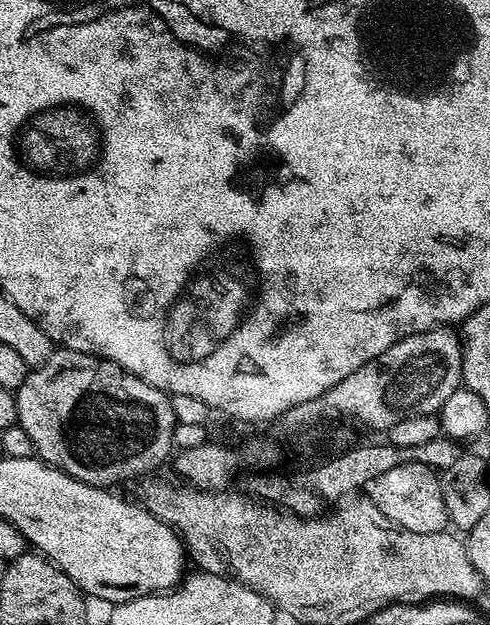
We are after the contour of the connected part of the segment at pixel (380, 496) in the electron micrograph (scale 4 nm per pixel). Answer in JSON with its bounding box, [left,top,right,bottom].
[366,462,449,532]

